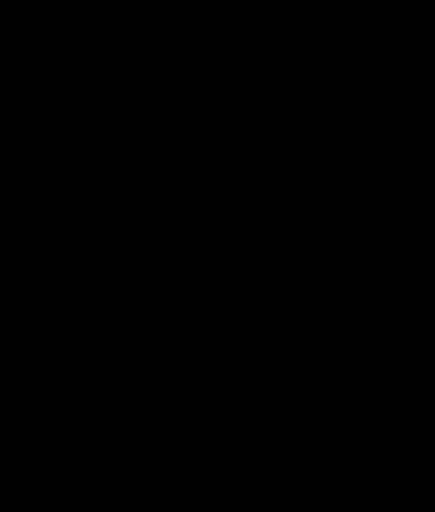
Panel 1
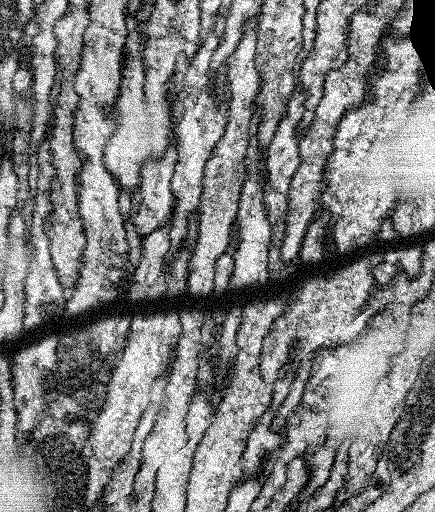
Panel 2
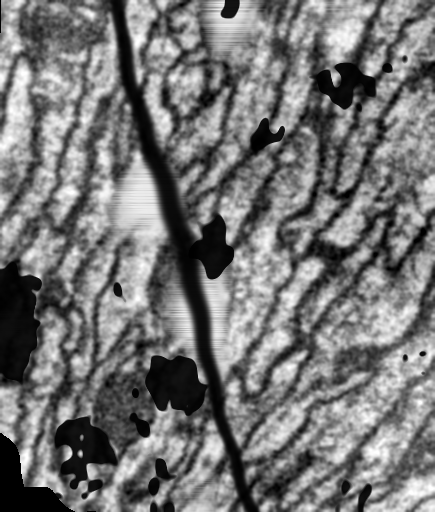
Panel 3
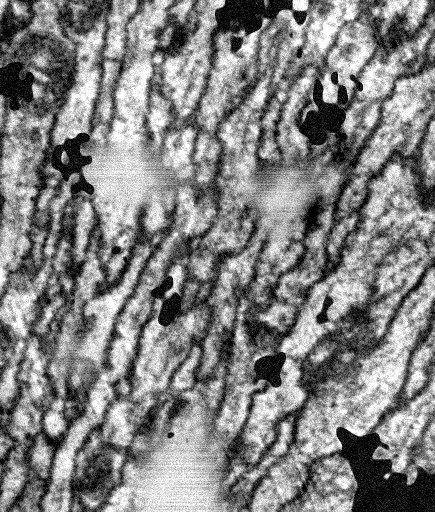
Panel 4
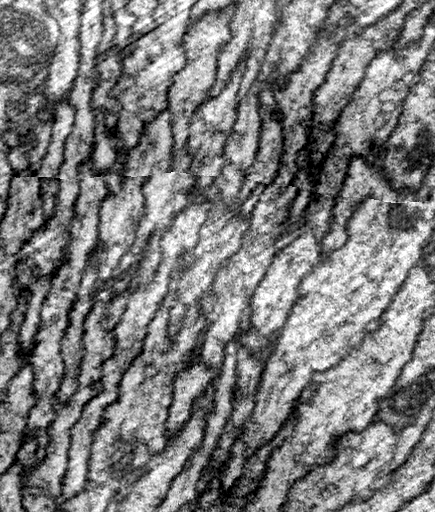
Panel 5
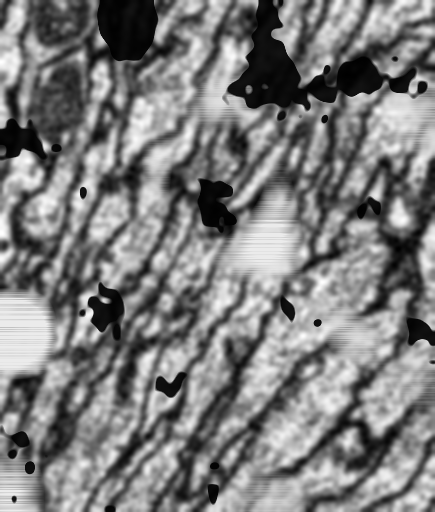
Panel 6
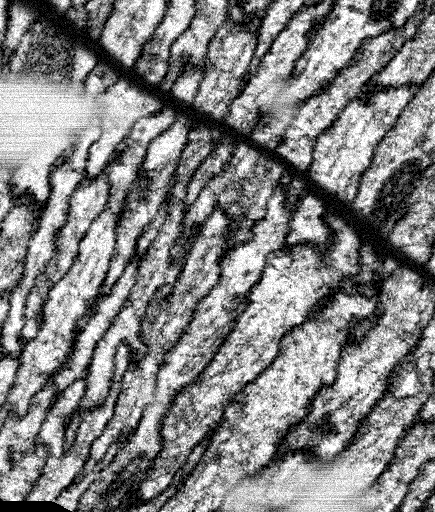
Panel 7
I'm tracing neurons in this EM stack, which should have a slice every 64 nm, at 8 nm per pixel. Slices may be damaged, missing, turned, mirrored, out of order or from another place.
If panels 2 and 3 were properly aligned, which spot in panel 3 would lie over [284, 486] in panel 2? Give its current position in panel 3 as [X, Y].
[295, 464]

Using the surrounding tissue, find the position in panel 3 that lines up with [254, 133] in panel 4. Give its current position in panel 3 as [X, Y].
[255, 78]

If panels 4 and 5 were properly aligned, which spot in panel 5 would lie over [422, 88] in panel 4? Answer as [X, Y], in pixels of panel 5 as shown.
[402, 57]

